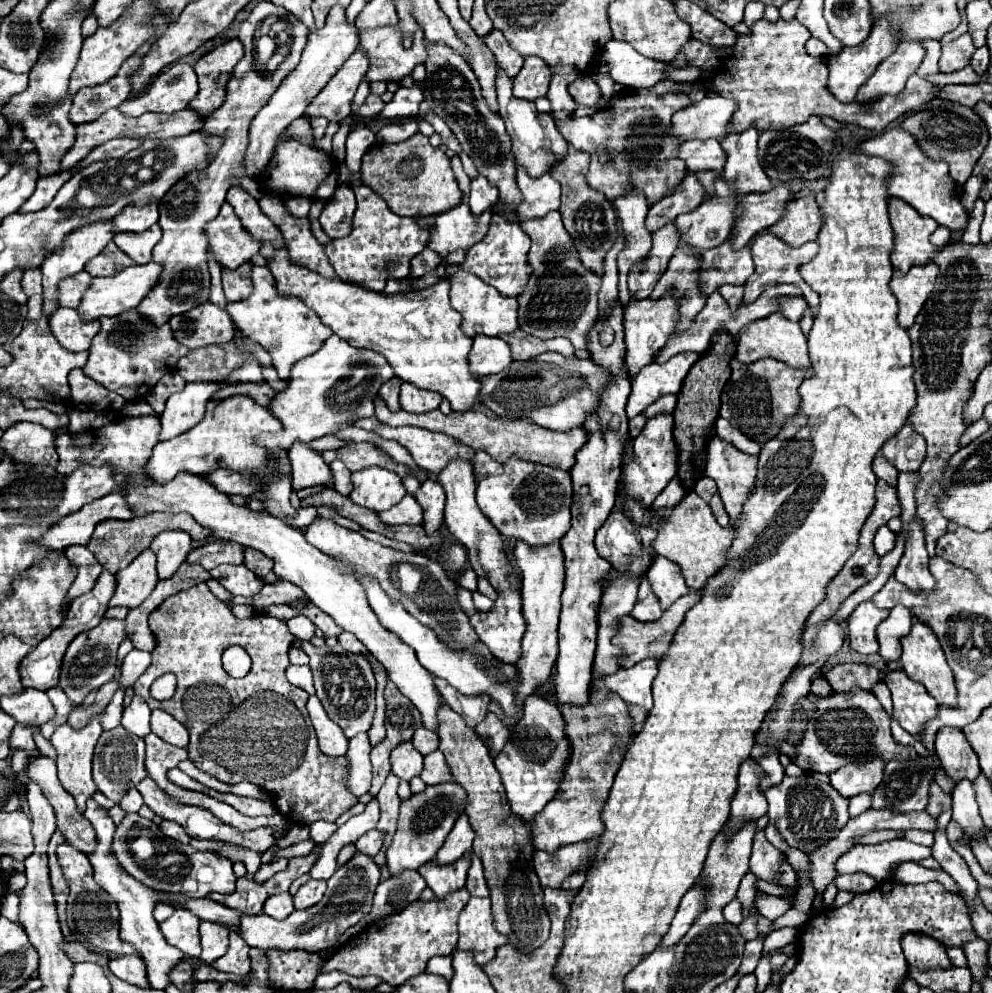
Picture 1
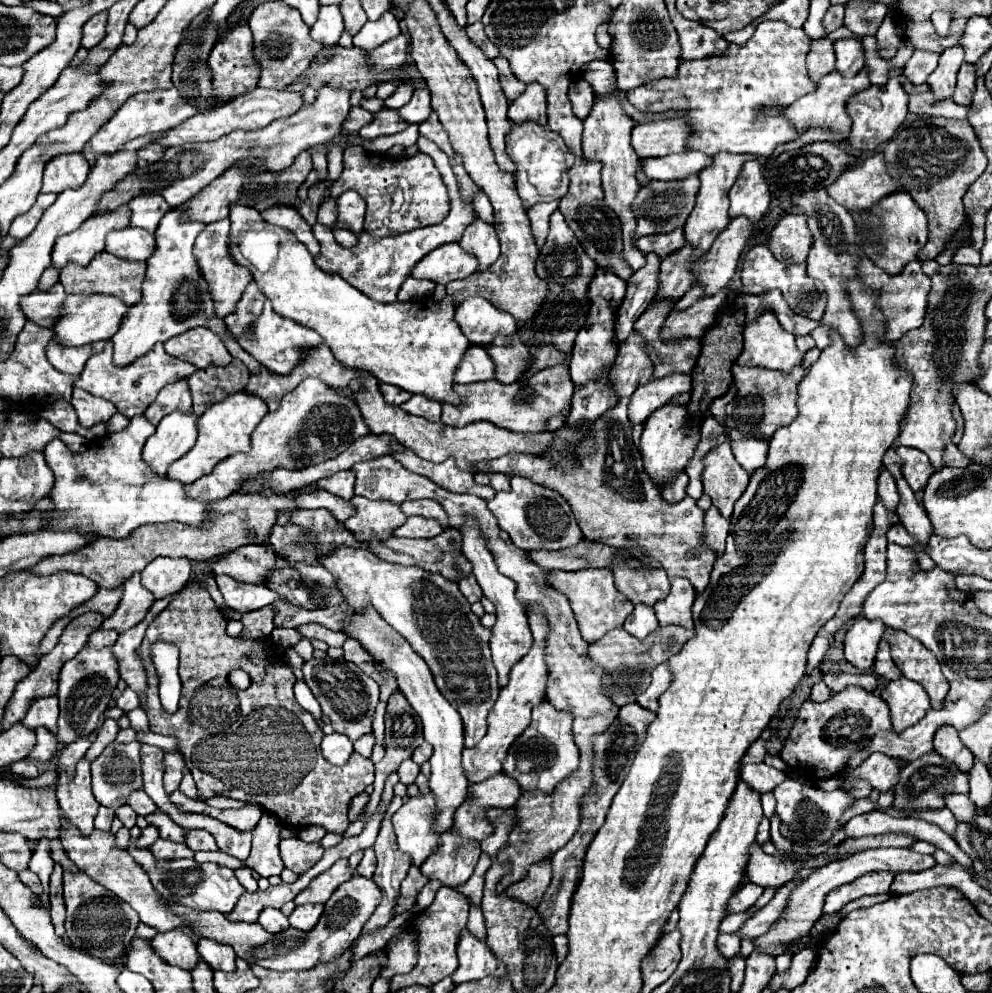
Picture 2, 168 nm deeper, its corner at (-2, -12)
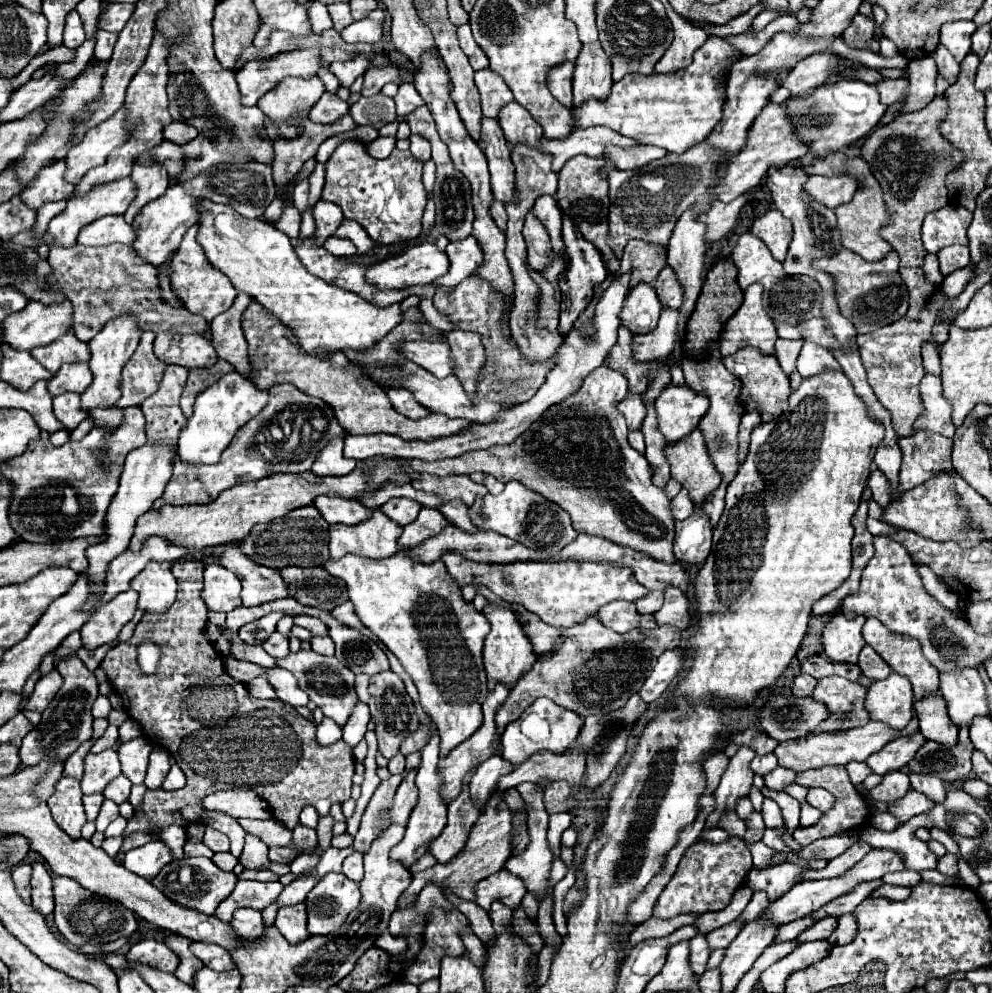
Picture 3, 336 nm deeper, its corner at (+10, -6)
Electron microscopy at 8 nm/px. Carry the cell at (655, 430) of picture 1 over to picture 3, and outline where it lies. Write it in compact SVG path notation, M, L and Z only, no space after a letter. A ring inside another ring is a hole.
M669 384L663 394L655 400L655 410L659 414L659 430L667 442L677 442L689 432L693 432L709 408L705 394L695 394L695 390Z

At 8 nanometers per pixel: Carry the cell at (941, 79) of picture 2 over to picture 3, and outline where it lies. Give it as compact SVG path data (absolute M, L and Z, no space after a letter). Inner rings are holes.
M925 56L919 60L911 60L907 66L909 90L907 98L901 106L901 112L917 112L923 110L935 98L935 76L937 64L933 56Z

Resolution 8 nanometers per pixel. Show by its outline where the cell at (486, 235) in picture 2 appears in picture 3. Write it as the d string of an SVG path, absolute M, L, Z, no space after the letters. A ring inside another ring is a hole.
M473 236L459 242L451 242L445 252L449 254L447 258L451 260L451 270L443 278L437 278L433 282L435 286L457 286L463 278L471 276L483 262L481 246Z

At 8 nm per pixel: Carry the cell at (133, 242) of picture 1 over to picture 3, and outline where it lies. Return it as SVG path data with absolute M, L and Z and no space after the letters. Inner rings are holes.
M103 216L103 218L87 224L79 232L77 242L83 246L109 246L113 242L133 244L135 232L123 220L123 216Z

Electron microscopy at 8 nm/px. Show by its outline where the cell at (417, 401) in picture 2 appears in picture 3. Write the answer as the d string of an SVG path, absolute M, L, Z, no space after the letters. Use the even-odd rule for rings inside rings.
M389 388L389 390L387 390L387 396L389 396L393 408L395 408L399 414L407 416L407 418L419 420L419 418L423 418L423 416L429 414L429 410L427 410L425 406L421 406L421 404L413 398L413 394L411 394L409 390L405 390L405 388Z

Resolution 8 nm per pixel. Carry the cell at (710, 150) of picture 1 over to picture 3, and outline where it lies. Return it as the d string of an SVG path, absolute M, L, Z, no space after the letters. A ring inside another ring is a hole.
M607 146L605 158L611 158L615 162L615 168L619 170L635 170L645 164L649 164L655 158L663 158L667 150L661 150L657 146L629 146L629 148L619 148L619 146Z

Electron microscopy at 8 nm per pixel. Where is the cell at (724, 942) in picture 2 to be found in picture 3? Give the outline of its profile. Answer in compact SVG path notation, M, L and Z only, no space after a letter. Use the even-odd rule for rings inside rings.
M697 934L695 938L689 940L691 944L691 970L695 970L695 974L703 974L705 972L705 964L709 960L709 948L707 948L707 942L705 942L705 936L703 934Z

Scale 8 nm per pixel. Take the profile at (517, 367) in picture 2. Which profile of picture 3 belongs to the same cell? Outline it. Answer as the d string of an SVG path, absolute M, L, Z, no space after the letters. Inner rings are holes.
M453 330L447 334L447 344L451 346L451 358L455 358L455 376L463 382L467 394L475 394L475 384L479 370L485 364L485 348L477 332Z

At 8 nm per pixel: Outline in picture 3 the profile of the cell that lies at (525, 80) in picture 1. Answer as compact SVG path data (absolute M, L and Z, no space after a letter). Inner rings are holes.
M517 102L503 106L499 112L499 124L511 146L517 146L519 142L527 142L527 146L539 146L543 138L541 124L535 122L535 118Z

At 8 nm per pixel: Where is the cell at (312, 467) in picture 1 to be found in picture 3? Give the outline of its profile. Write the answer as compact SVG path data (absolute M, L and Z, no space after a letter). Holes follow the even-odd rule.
M321 496L321 498L315 500L315 508L321 512L321 516L329 524L347 524L347 526L353 526L357 522L363 522L363 520L371 518L371 508L363 506L357 500Z

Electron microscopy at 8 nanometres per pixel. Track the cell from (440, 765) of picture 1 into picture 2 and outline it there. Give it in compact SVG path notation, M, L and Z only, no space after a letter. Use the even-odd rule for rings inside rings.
M425 762L425 764L421 766L421 772L419 772L417 780L415 780L415 784L417 784L419 790L421 790L421 794L431 794L431 790L429 790L429 776L431 776L431 772L429 772L429 764Z

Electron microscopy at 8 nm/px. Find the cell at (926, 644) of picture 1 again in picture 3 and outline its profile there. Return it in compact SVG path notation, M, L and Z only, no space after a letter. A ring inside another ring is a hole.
M867 618L865 626L863 626L863 638L865 642L879 652L879 656L883 656L883 660L901 676L907 676L911 686L913 686L913 696L915 700L923 698L925 692L933 692L939 688L939 672L935 670L935 666L923 656L921 652L921 644L915 638L903 638L895 632L889 632L877 618Z

